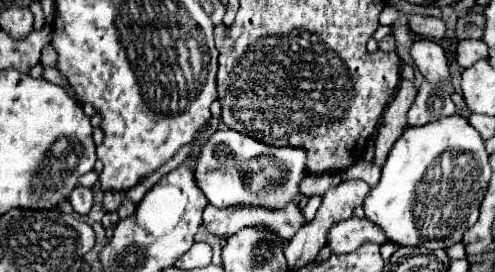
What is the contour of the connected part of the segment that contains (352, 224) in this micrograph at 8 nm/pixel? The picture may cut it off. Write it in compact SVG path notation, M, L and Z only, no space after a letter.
M350 217L350 219L344 219L328 229L326 245L330 247L330 251L334 255L340 255L340 253L356 251L366 241L382 245L384 243L382 229L374 227L368 219Z

